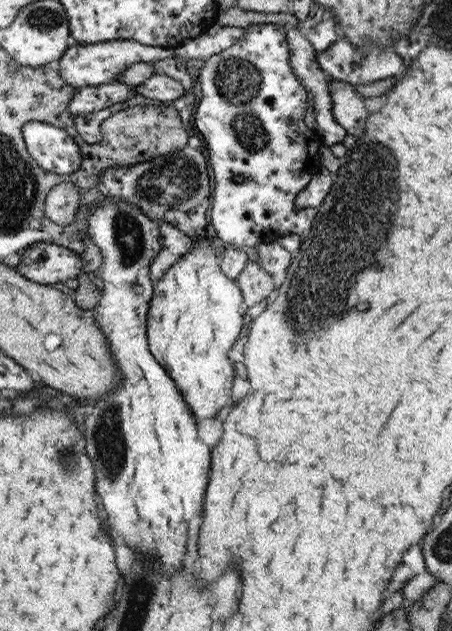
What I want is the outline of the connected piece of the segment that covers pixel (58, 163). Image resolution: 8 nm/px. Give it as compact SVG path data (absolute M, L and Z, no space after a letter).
M29 121L21 133L27 151L45 171L65 175L79 169L81 151L67 132L47 123Z

